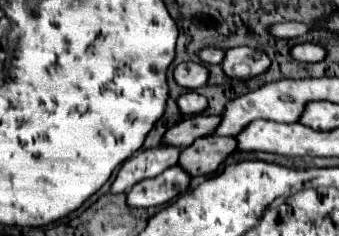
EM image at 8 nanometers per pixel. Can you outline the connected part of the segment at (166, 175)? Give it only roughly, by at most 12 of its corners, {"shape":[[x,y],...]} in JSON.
{"shape":[[180,166],[134,184],[130,208],[162,206],[186,192],[190,176]]}

